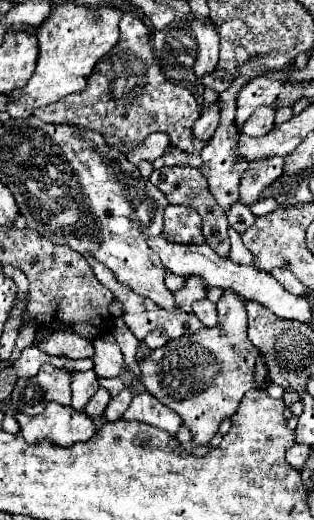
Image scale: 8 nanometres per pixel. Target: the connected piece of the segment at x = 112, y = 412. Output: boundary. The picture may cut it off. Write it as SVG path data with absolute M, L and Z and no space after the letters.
M129 389L121 391L117 397L113 397L113 399L109 401L109 405L107 405L107 409L105 409L105 415L103 415L103 417L105 417L107 421L117 421L117 419L125 413L125 409L129 407L131 399L133 399L133 395L131 395L131 391L129 391Z

